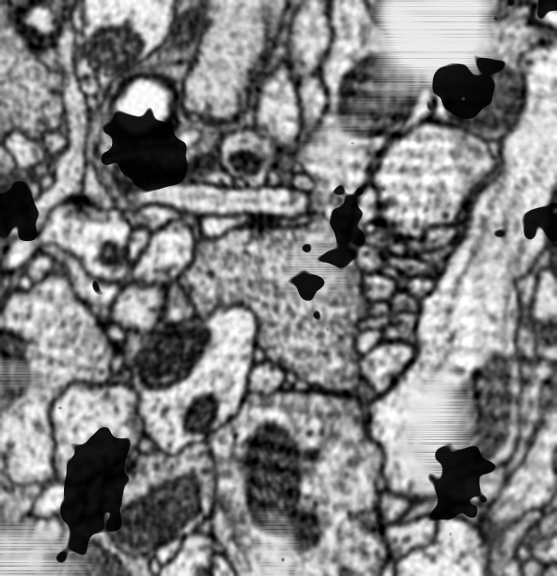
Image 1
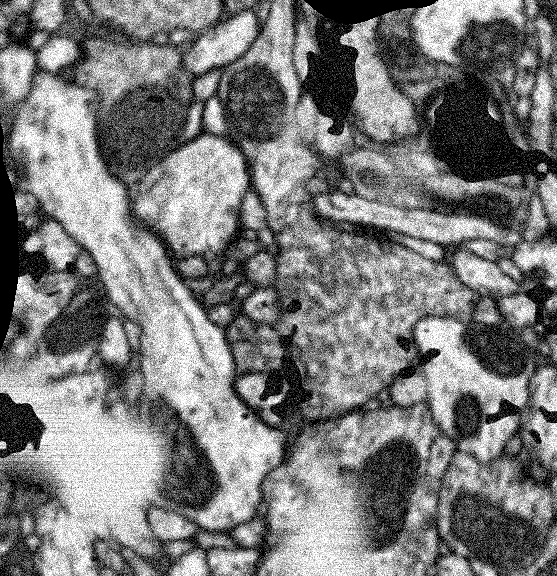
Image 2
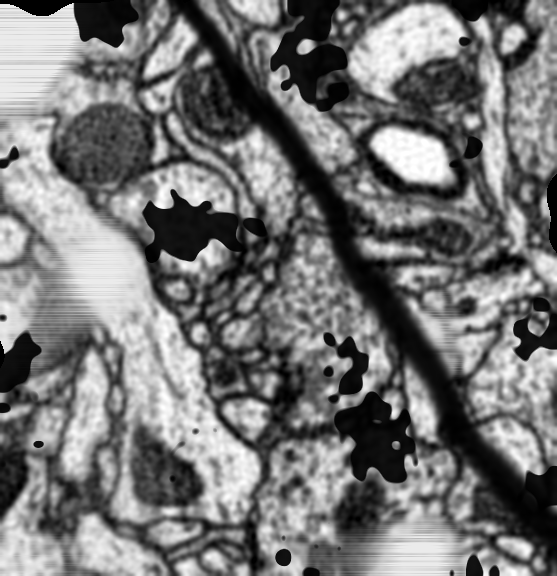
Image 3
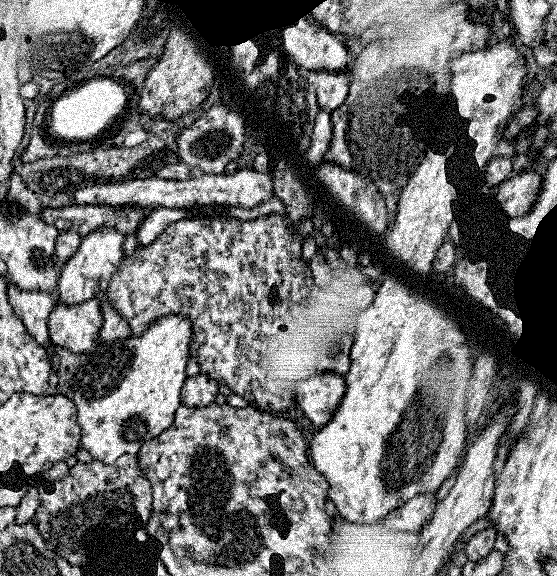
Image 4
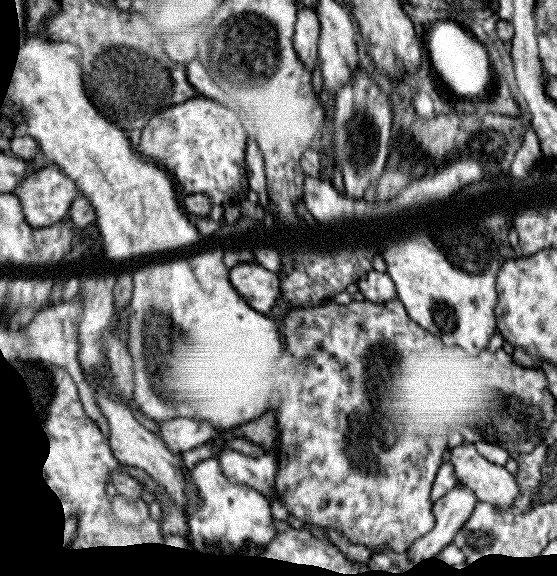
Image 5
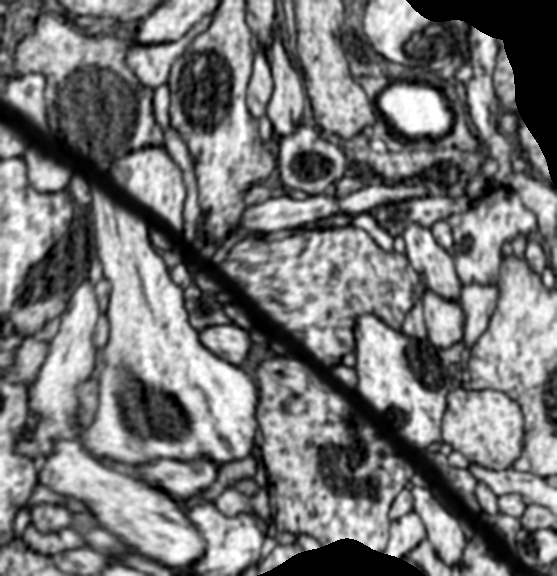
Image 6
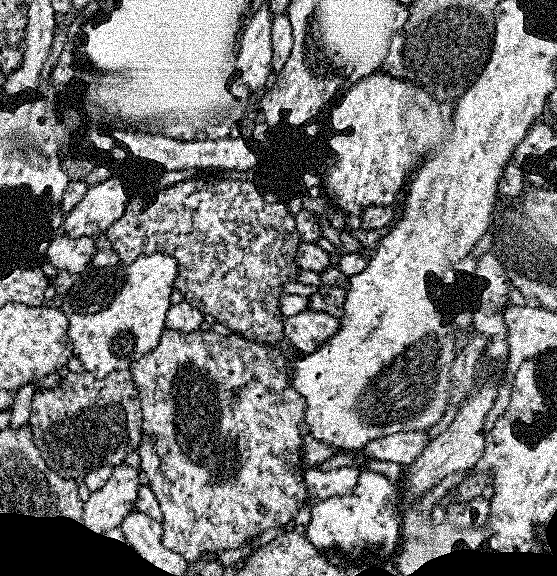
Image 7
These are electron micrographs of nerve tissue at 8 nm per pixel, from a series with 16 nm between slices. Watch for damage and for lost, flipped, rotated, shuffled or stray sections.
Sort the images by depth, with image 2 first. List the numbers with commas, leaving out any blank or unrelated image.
2, 1, 7, 5, 4, 3, 6

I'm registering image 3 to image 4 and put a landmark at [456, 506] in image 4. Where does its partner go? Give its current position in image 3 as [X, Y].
[112, 550]

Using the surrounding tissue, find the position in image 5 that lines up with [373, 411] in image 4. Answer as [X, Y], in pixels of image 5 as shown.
[210, 314]

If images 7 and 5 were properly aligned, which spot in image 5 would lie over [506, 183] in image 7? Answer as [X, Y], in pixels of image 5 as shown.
[87, 212]

